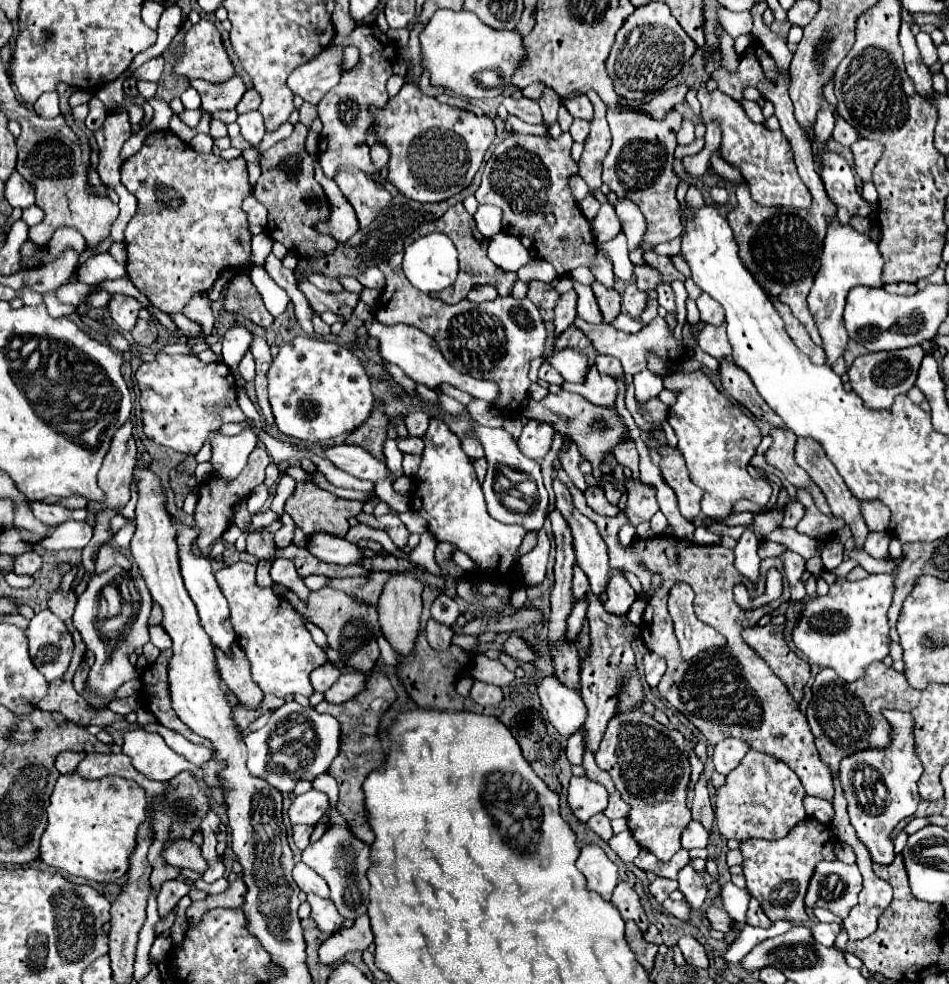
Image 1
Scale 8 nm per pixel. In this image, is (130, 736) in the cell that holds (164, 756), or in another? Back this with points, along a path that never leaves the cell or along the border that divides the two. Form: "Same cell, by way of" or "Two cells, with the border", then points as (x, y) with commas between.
Same cell, by way of (147, 750)

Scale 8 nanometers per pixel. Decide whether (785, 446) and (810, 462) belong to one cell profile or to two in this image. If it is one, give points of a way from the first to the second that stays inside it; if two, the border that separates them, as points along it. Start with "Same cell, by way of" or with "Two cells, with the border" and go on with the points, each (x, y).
Two cells, with the border (798, 437), (795, 446), (796, 463), (808, 474), (812, 483), (815, 483), (816, 487), (819, 487), (820, 491), (823, 492), (832, 515)

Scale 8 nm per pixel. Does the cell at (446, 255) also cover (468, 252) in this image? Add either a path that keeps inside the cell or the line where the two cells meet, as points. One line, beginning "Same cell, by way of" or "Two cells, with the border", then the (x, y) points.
Two cells, with the border (421, 236), (426, 236), (428, 233), (444, 234), (452, 240), (458, 252), (459, 271), (455, 283), (440, 292), (430, 293)

